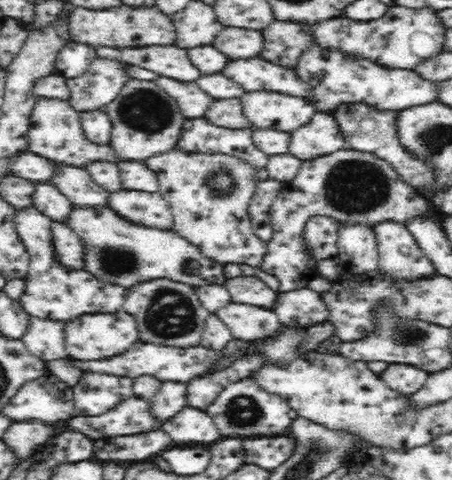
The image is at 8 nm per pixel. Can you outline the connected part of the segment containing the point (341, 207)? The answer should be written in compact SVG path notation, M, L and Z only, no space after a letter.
M340 149L334 153L303 161L296 178L287 184L286 189L276 195L276 201L271 208L272 226L274 237L268 244L268 253L262 259L262 269L272 273L280 279L280 289L292 291L292 289L308 288L310 281L319 277L317 261L314 260L313 249L306 244L306 224L312 217L325 216L336 219L341 225L365 225L372 228L374 225L385 222L394 224L410 224L416 220L433 218L436 202L421 195L408 182L404 182L401 176L394 170L392 164L381 159L377 154L356 149Z

